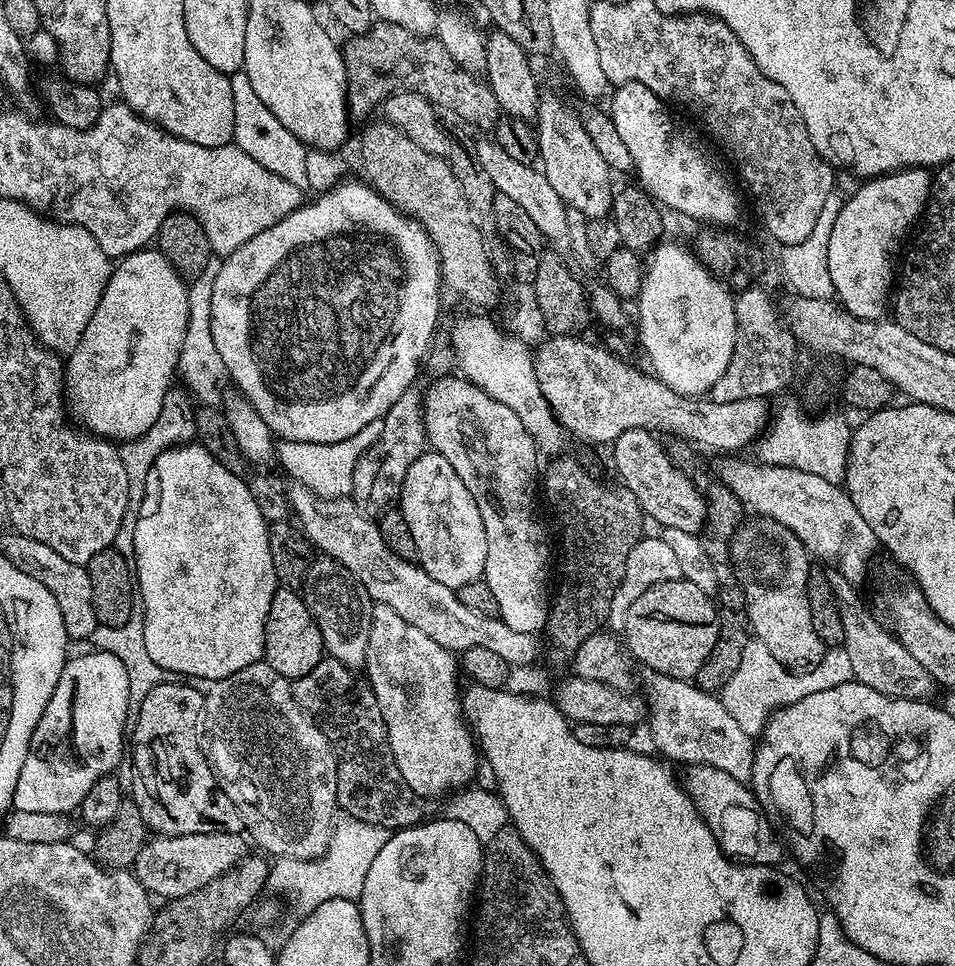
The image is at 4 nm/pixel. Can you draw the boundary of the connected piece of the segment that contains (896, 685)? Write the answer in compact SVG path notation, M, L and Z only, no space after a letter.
M835 570L828 572L828 581L834 590L834 598L842 614L844 631L842 647L846 650L846 654L850 654L850 670L854 679L860 684L870 686L870 690L878 690L878 694L893 696L899 700L928 700L932 688L934 689L930 670L926 670L922 662L914 659L914 654L910 654L910 650L902 646L899 638L889 632L877 619L873 609L866 603L865 597L864 600L860 597L861 589L857 585L842 578L842 574L838 574Z

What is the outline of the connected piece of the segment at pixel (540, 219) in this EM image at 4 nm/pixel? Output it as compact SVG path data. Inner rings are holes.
M482 138L476 140L478 150L478 162L482 162L482 170L490 177L490 182L496 187L497 193L506 198L511 198L513 202L518 202L526 210L526 214L538 226L538 230L544 235L545 241L555 251L564 254L571 246L569 223L567 222L568 205L550 186L550 181L546 179L546 174L539 167L517 162L498 146L495 139Z

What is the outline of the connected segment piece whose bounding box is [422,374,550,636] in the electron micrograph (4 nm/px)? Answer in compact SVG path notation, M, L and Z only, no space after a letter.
M463 375L444 376L441 380L436 380L427 389L422 392L422 407L424 410L424 434L427 443L430 445L431 451L442 454L442 458L446 458L446 462L450 462L450 466L454 466L454 470L458 474L458 478L462 478L462 482L466 486L466 490L470 490L470 494L474 498L474 502L478 502L478 510L482 514L482 526L486 526L486 566L482 579L490 586L490 590L494 594L494 599L498 602L498 616L503 624L510 626L510 630L518 630L518 634L540 634L545 631L548 622L548 609L550 607L550 592L544 587L548 584L548 536L544 532L540 532L540 520L536 517L536 496L538 500L538 488L532 483L537 483L538 468L536 472L536 456L538 457L538 449L534 441L530 438L530 434L526 430L526 426L522 426L522 418L518 418L518 414L514 414L514 410L510 410L510 406L502 406L502 402L498 402L494 398L490 398L490 394L486 394L477 384L470 383L464 379Z

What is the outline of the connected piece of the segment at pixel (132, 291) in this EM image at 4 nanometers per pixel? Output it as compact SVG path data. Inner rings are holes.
M149 246L140 249L139 252L132 252L117 264L120 265L117 268L115 265L111 269L106 282L106 290L100 292L98 306L92 310L90 322L84 324L82 338L76 342L76 347L67 353L64 365L64 399L67 411L77 425L83 426L96 436L103 436L105 440L123 442L136 440L142 434L146 434L146 430L150 430L150 426L154 426L154 422L158 422L158 413L162 411L162 398L166 398L169 388L173 387L178 376L180 351L190 336L190 320L188 324L188 288L184 285L187 284L185 277L179 276L174 270L174 266L170 266L168 259L155 247Z

